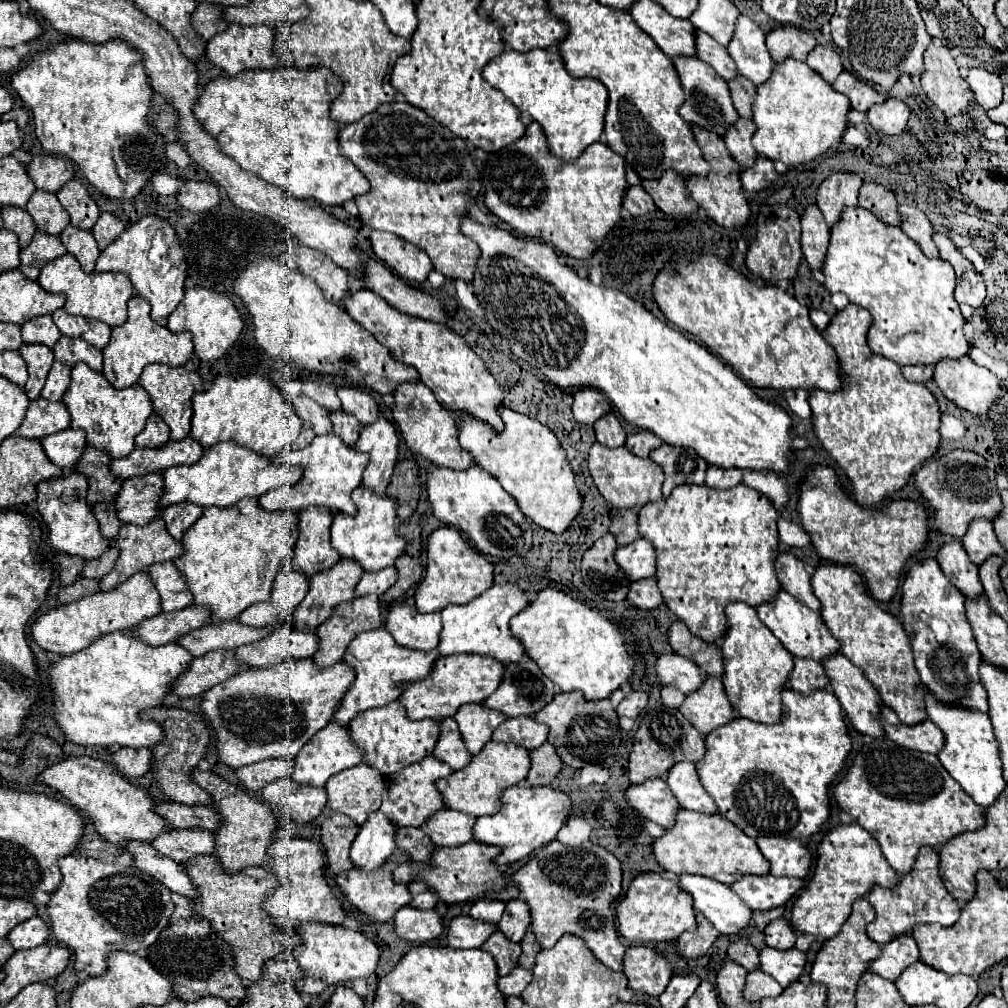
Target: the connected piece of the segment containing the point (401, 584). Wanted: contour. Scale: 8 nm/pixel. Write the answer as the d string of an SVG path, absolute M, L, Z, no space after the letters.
M407 553L397 559L395 567L397 567L397 571L399 571L399 581L385 593L383 605L387 605L387 603L391 603L393 599L401 597L407 589L415 587L415 585L421 581L421 577L423 577L423 563L421 563L419 559L413 559L413 557L407 555Z

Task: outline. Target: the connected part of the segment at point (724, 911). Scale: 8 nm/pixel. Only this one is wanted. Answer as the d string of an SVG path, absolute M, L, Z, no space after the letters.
M681 875L677 879L681 889L693 895L695 911L703 913L721 935L743 935L753 925L753 911L729 885L701 875Z

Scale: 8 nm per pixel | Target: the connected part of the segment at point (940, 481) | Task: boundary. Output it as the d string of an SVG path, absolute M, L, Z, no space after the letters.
M955 449L945 455L935 455L915 473L915 485L931 503L935 527L951 537L961 539L973 519L993 521L997 513L1001 513L1001 497L995 485L995 467L971 451Z

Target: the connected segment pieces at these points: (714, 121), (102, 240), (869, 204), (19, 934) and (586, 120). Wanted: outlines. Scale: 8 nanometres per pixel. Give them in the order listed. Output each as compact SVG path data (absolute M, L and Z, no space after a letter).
M673 57L673 63L683 83L683 91L685 91L685 103L681 105L681 117L691 125L713 131L717 135L725 135L729 125L733 125L733 121L737 121L739 117L739 113L733 109L727 81L723 77L717 77L717 73L697 57Z
M101 213L99 221L91 229L91 233L95 235L95 241L97 241L99 249L103 251L103 249L107 249L109 243L113 243L117 239L119 233L123 233L123 229L125 229L125 223L121 219L117 219L111 213Z
M869 181L869 183L861 185L859 207L869 209L873 215L877 215L887 225L893 225L893 227L901 225L901 217L897 213L895 193L891 193L887 187L883 187L879 183L871 183Z
M33 917L33 919L27 919L25 923L19 923L7 935L7 939L15 949L33 949L49 941L49 927L41 917Z
M557 47L533 49L529 53L507 49L483 69L483 77L519 111L531 115L543 127L555 157L575 161L591 143L601 139L607 111L607 89L597 79L571 77Z

